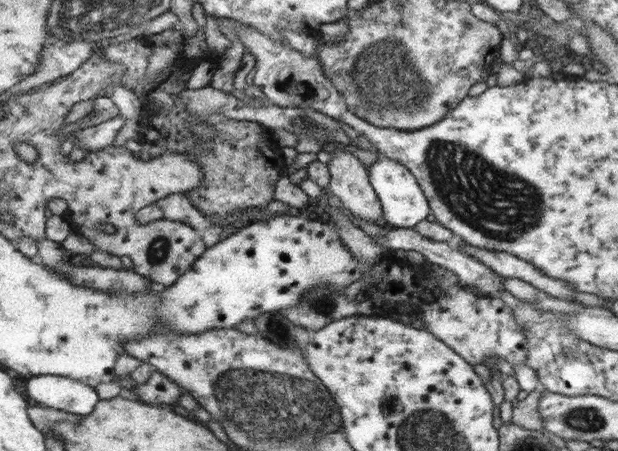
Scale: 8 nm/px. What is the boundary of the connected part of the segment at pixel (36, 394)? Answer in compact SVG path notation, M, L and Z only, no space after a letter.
M34 376L28 391L42 405L81 415L91 415L101 401L96 388L62 376Z

